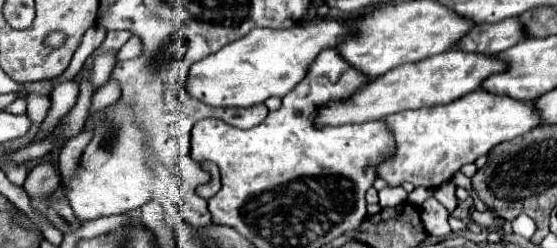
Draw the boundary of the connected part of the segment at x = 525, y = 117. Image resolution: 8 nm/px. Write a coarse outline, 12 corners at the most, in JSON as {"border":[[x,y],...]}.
{"border":[[476,89],[386,119],[392,187],[440,187],[540,125],[534,101]]}

